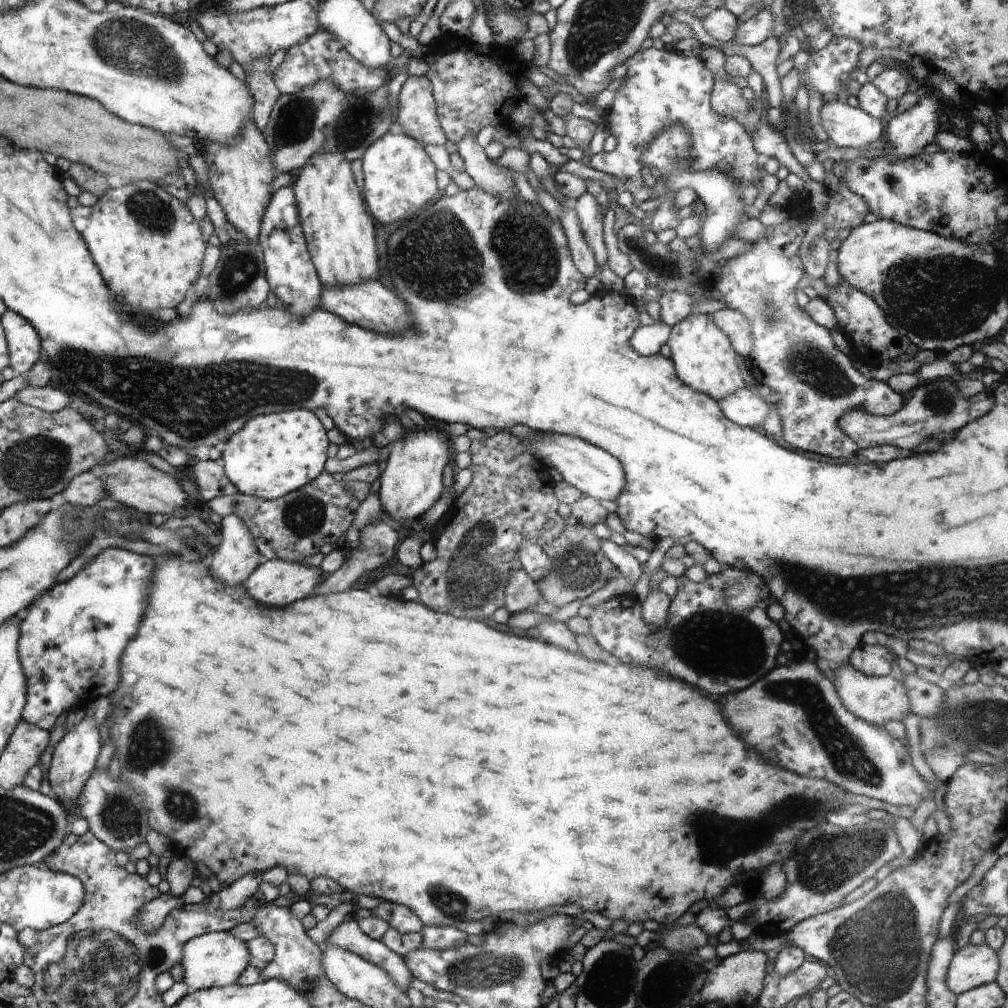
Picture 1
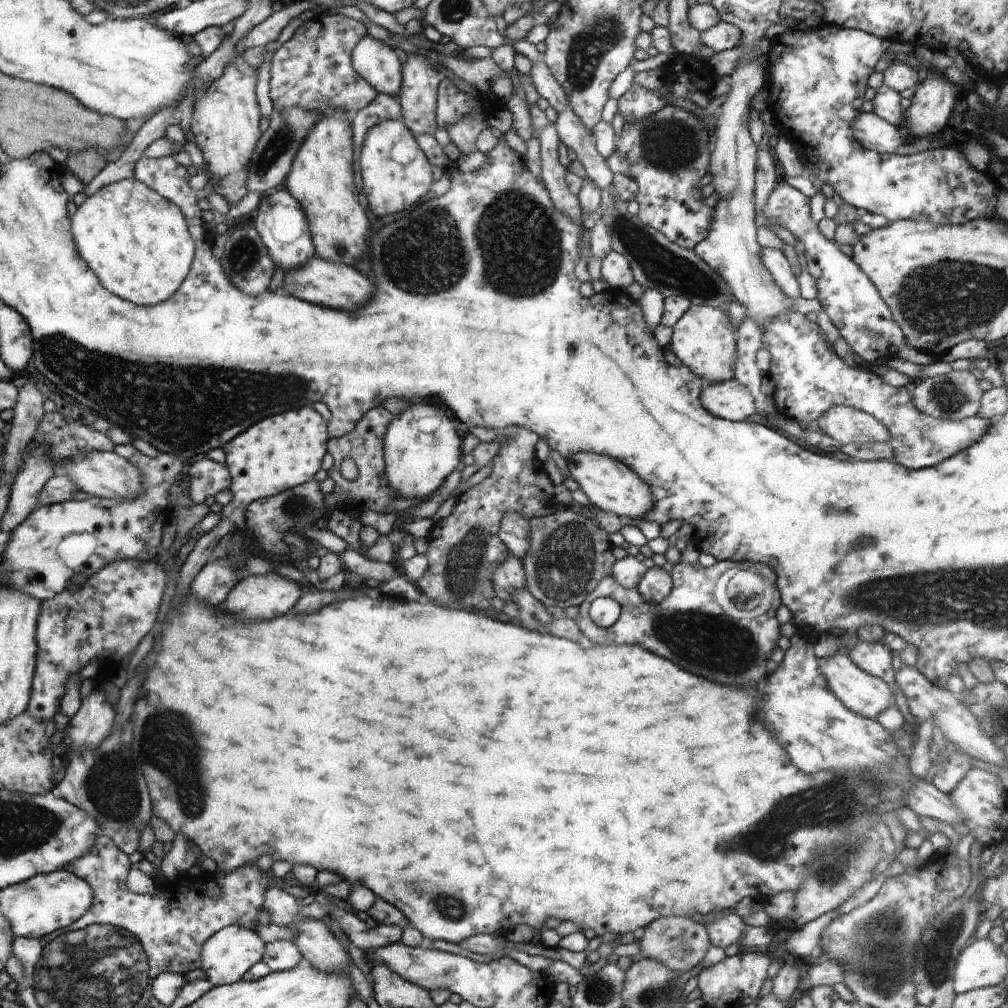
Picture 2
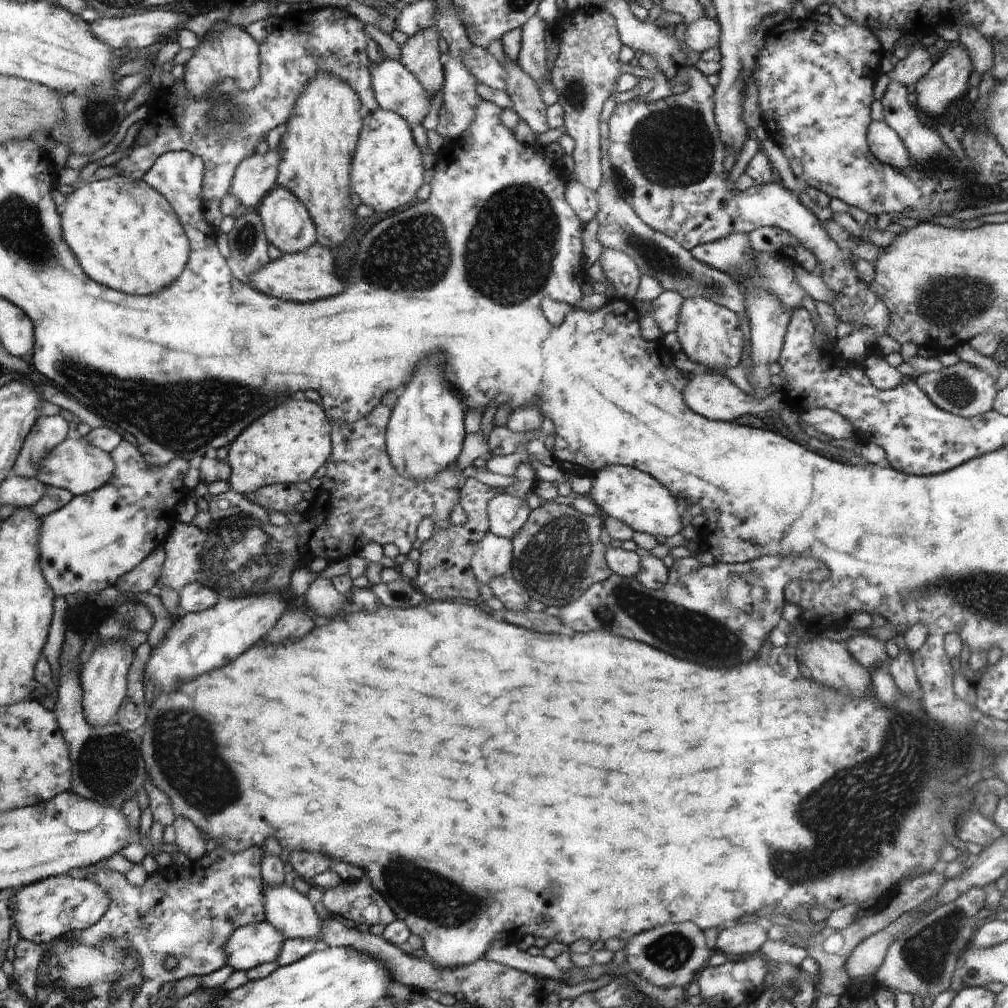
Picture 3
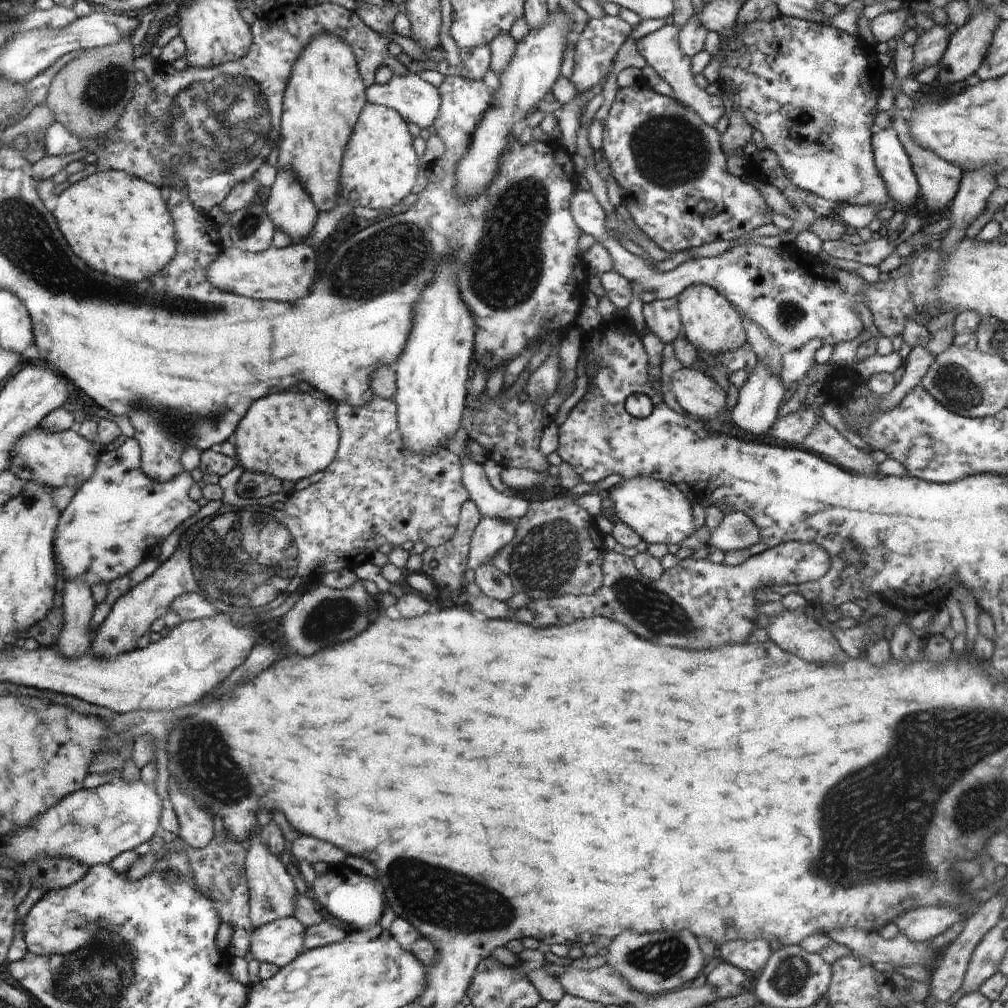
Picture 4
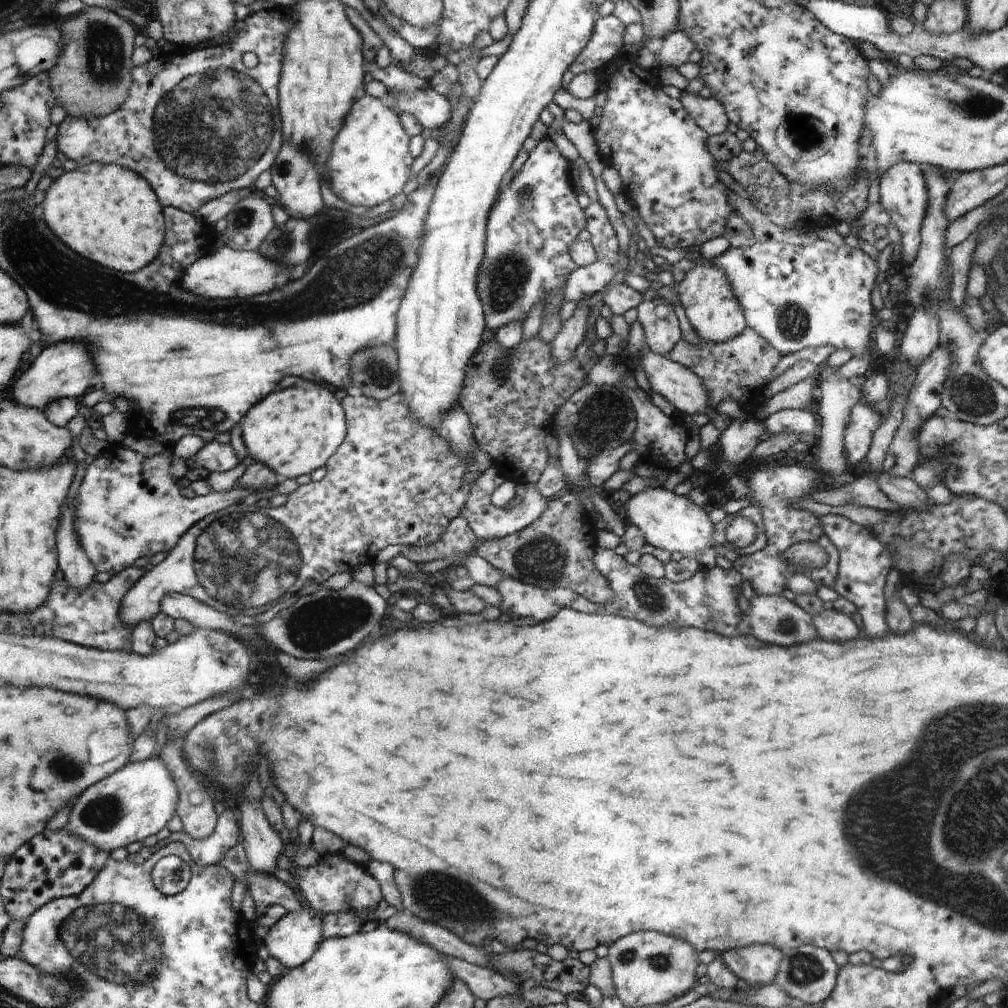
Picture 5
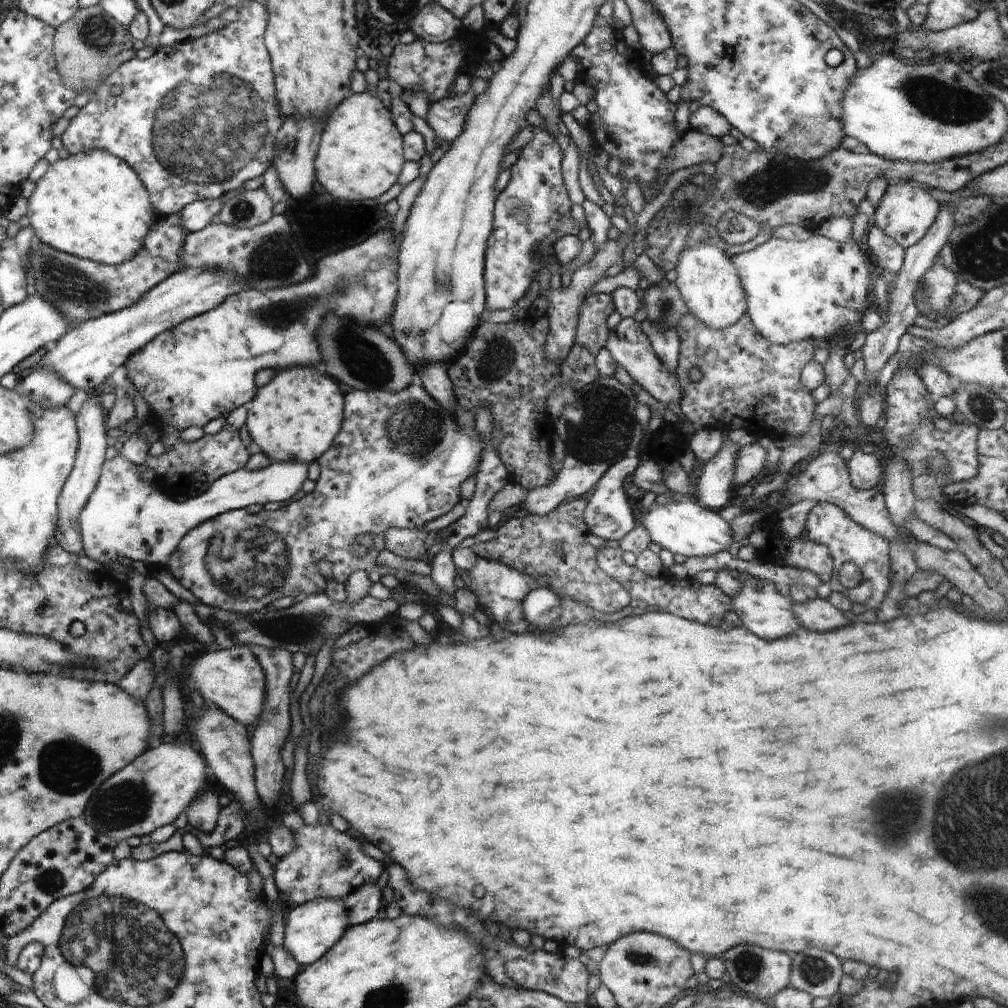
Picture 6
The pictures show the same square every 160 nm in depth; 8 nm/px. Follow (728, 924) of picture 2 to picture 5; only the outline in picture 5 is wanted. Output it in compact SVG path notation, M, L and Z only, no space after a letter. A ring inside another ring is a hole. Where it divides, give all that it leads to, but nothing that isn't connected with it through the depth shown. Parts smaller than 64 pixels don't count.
M770 944L748 945L722 953L725 965L737 976L741 984L769 985L778 972L783 951Z

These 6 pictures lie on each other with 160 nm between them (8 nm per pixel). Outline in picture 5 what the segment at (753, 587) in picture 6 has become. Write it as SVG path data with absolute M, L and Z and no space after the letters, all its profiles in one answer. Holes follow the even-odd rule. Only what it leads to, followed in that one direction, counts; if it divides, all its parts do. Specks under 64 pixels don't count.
M755 595L749 602L750 628L753 636L758 640L768 644L778 644L778 646L794 646L794 644L804 644L819 638L812 617L782 595Z

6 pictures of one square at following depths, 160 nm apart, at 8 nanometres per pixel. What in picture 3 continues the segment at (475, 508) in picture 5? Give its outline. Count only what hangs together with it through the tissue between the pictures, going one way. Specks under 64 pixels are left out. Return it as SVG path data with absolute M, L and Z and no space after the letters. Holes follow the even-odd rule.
M491 531L477 544L470 561L472 572L482 584L497 576L510 576L513 563L513 544L510 539L496 536Z

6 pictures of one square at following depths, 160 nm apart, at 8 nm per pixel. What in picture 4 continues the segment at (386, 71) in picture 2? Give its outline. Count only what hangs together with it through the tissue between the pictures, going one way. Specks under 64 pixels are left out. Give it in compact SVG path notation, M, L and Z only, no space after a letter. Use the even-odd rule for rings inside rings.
M405 69L404 72L394 73L384 84L370 85L365 92L367 102L387 106L398 112L406 122L414 123L421 129L428 128L433 125L440 110L441 98L438 89L410 70Z

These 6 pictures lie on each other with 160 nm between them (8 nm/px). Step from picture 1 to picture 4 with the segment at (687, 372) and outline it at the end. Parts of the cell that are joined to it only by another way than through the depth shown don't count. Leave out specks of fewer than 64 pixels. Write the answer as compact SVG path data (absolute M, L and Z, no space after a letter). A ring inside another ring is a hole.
M703 284L687 286L678 296L678 310L684 336L694 348L714 356L735 351L747 342L740 315L731 302L716 289Z

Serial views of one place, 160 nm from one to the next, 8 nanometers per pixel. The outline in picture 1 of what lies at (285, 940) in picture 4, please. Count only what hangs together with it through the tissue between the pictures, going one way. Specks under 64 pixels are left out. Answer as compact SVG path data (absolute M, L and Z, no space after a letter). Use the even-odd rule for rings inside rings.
M228 931L209 932L190 939L183 948L182 981L188 986L189 992L225 987L233 985L249 965L248 944L242 939L232 936Z

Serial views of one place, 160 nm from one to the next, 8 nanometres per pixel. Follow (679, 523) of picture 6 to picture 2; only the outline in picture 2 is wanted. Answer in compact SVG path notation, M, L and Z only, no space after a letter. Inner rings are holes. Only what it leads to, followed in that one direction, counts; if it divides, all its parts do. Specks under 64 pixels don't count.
M580 451L568 460L570 478L578 482L582 490L590 499L592 507L616 513L618 516L628 516L634 520L643 518L652 504L652 495L648 485L622 461L615 458L596 454L595 452Z

